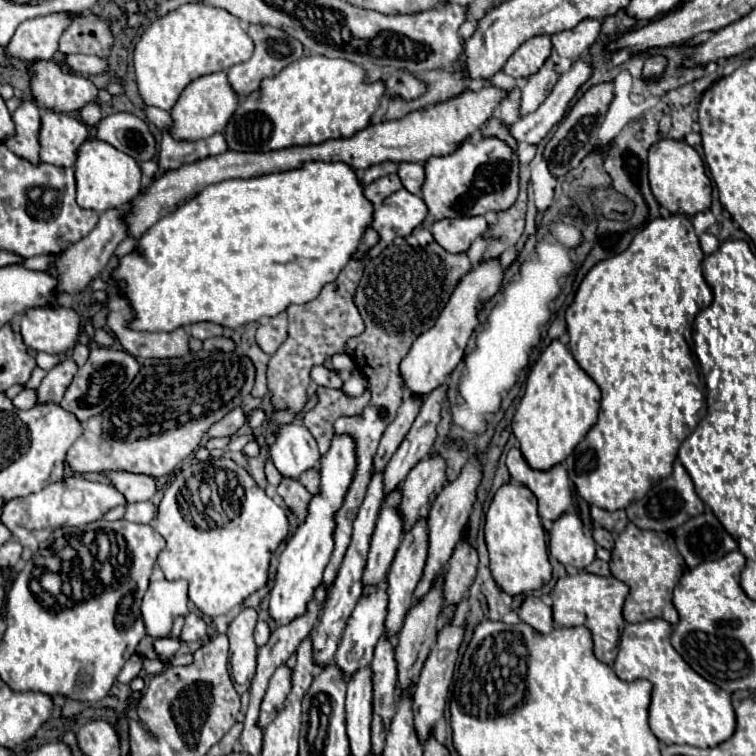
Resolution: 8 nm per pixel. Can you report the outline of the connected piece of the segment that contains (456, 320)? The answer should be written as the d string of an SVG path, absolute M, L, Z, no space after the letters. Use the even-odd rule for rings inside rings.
M499 260L481 262L477 268L473 268L459 280L455 292L451 294L451 298L445 304L443 312L439 314L437 322L413 342L411 350L401 360L399 370L401 370L403 386L411 394L415 394L415 398L425 400L435 388L445 384L449 374L455 370L455 366L463 358L465 346L467 346L473 330L479 324L479 312L481 312L483 304L487 304L497 294L497 290L501 288L501 280L503 280L503 268L499 266Z

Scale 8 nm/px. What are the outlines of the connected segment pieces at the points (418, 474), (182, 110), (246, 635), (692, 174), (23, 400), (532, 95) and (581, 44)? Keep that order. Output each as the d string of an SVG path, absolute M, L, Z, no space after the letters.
M429 456L421 460L401 484L399 514L409 530L419 518L427 518L439 490L445 484L445 462L439 456Z
M225 72L205 74L197 80L193 80L183 90L177 104L173 106L171 116L173 116L175 126L173 126L171 134L179 140L201 140L201 138L207 138L211 134L223 132L223 128L227 126L227 122L237 106L239 106L239 94L227 82L227 74Z
M253 608L241 610L229 624L229 664L231 664L231 678L235 682L235 690L243 694L249 690L251 680L255 676L255 654L257 646L253 640L253 630L257 622L257 612Z
M665 138L649 148L649 186L657 202L671 214L679 212L685 216L695 216L707 210L711 204L711 186L705 174L703 160L683 140Z
M23 390L19 392L15 398L13 398L13 404L19 408L19 410L29 410L31 406L35 406L35 390Z
M547 60L545 66L533 74L521 90L521 116L535 112L543 104L543 98L547 98L547 94L553 90L557 80L559 76L553 72L553 62Z
M587 18L587 20L579 22L575 28L563 30L549 38L551 38L551 44L559 56L575 58L595 42L595 38L599 36L599 30L601 30L601 22Z

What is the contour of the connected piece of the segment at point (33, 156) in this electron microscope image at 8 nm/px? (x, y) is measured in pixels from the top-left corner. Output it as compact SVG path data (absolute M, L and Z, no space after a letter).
M23 100L21 106L11 114L15 122L15 134L5 140L7 148L17 156L37 164L39 162L39 108L35 102Z

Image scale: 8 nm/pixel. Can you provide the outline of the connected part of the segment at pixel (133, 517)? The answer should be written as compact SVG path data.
M135 502L135 504L129 504L127 506L127 512L125 512L125 518L129 522L141 522L141 524L151 524L153 518L155 518L155 504L153 502Z

